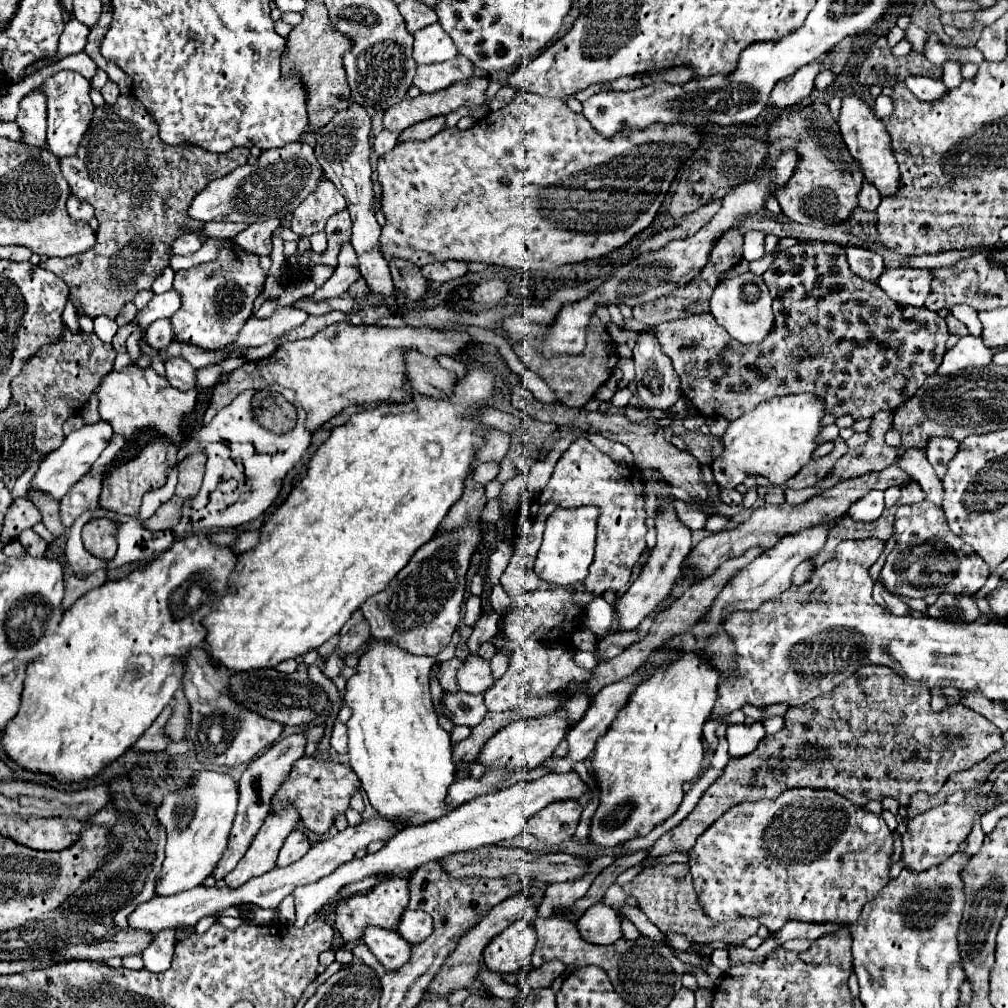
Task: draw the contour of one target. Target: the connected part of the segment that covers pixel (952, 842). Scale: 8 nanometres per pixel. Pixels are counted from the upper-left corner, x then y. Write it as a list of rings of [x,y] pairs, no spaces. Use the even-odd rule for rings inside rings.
[[[993,791],[989,793],[977,793],[973,797],[971,803],[967,805],[939,805],[933,807],[921,815],[917,815],[915,819],[909,821],[907,833],[903,835],[903,865],[915,869],[915,871],[925,871],[941,861],[945,861],[947,857],[951,857],[957,847],[967,839],[967,835],[973,829],[973,823],[977,823],[985,813],[989,813],[991,809],[995,809],[997,805],[1001,805],[1001,797]]]

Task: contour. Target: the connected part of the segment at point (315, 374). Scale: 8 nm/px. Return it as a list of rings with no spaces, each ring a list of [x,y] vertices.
[[[339,321],[309,339],[283,343],[275,353],[277,357],[271,355],[261,361],[251,361],[231,371],[225,383],[215,385],[211,403],[205,411],[205,423],[209,423],[217,411],[233,401],[241,391],[275,389],[279,385],[295,391],[299,405],[303,405],[307,411],[307,427],[315,431],[349,405],[389,401],[393,389],[399,389],[407,377],[403,363],[405,349],[421,349],[421,353],[431,357],[441,353],[455,355],[469,341],[473,339],[465,331],[437,331],[429,327],[375,327]]]

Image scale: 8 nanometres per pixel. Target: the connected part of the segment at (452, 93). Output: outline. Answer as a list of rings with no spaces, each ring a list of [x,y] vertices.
[[[473,77],[473,79],[465,79],[461,83],[453,83],[449,89],[441,89],[437,93],[421,93],[419,97],[405,97],[401,103],[385,109],[383,113],[383,127],[389,129],[389,131],[403,131],[419,121],[425,121],[429,117],[435,117],[435,115],[447,115],[451,111],[455,111],[457,107],[471,107],[471,117],[473,119],[481,119],[485,113],[481,109],[483,101],[485,101],[485,89],[487,89],[489,81],[483,79],[483,77]]]

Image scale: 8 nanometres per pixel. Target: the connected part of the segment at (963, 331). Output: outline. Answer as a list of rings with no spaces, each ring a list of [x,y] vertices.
[[[947,313],[945,321],[947,321],[947,327],[949,327],[949,333],[951,333],[955,339],[961,339],[961,337],[965,337],[965,335],[969,333],[969,331],[967,331],[967,327],[965,327],[961,321],[953,319],[953,315],[951,315],[951,313]]]

